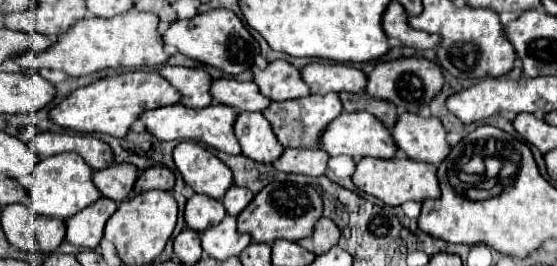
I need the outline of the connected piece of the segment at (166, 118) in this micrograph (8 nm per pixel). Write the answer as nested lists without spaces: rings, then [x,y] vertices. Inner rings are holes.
[[[173,104],[173,106],[161,106],[157,110],[147,110],[141,114],[141,122],[157,140],[179,140],[179,142],[193,140],[193,142],[203,142],[227,154],[241,154],[239,140],[233,132],[235,118],[237,118],[237,112],[231,106],[223,106],[223,104],[211,104],[203,110],[187,108],[183,104]]]

